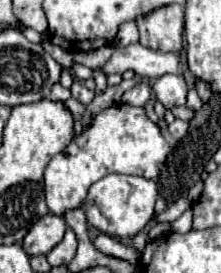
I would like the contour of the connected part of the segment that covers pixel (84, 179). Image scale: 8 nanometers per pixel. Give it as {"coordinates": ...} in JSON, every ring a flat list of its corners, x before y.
{"coordinates":[[123,103,111,105,103,109,79,137,75,137,49,161,45,169,47,207,55,215,63,215,69,209,81,207,87,189,111,173,157,179,167,153,169,145,159,127,145,115,145,109]]}

